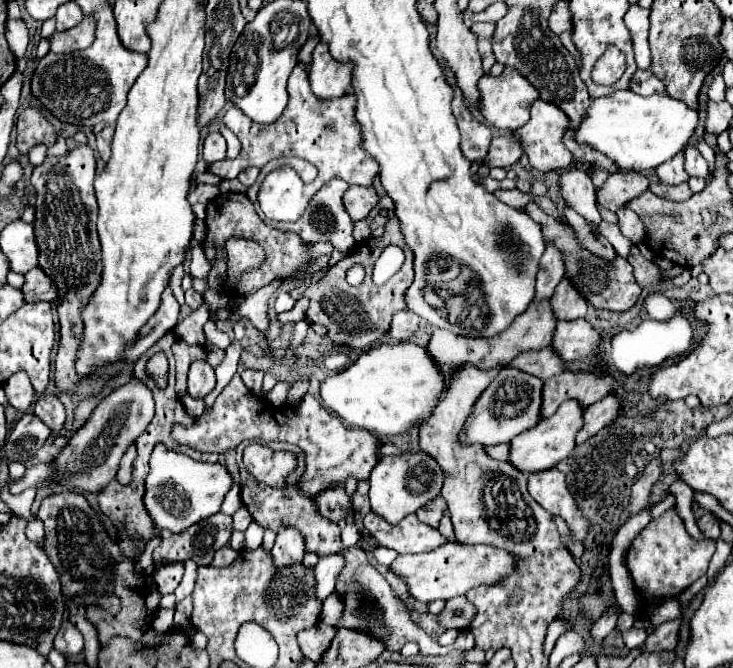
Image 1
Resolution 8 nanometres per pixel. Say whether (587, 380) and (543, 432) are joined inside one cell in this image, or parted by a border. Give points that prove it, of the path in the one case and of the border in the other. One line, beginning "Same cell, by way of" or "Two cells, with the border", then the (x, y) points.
Two cells, with the border (541, 418), (547, 419), (554, 415), (558, 407), (567, 400), (578, 400), (579, 404), (584, 408)

